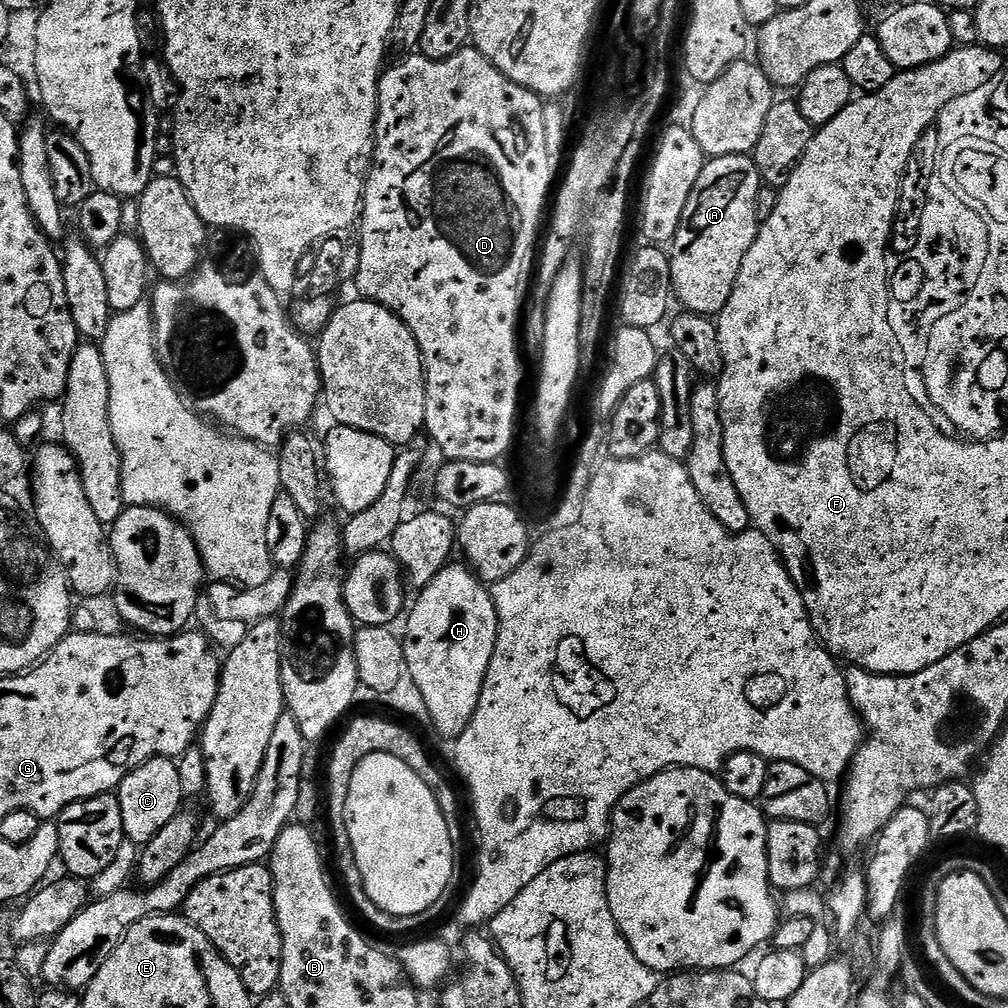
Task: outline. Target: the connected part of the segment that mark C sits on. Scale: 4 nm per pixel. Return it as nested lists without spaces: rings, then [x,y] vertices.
[[[156,756],[129,772],[127,778],[120,783],[118,795],[122,806],[124,835],[138,846],[150,843],[158,830],[162,830],[170,818],[179,814],[186,800],[179,782],[177,761],[166,756]]]

